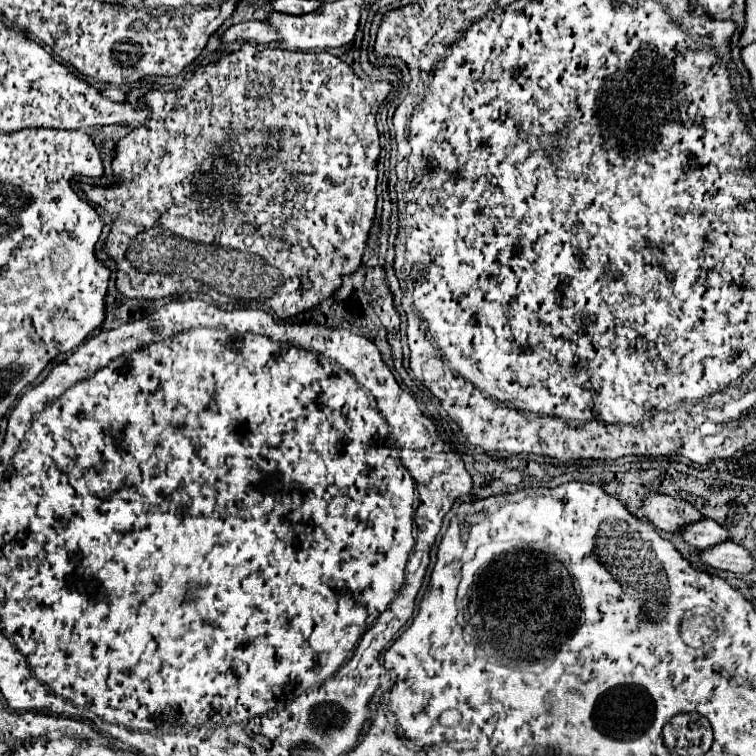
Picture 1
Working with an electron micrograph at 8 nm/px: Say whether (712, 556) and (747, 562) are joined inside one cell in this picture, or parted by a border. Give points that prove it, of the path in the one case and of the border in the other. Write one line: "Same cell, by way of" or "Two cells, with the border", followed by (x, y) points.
Same cell, by way of (730, 559)

